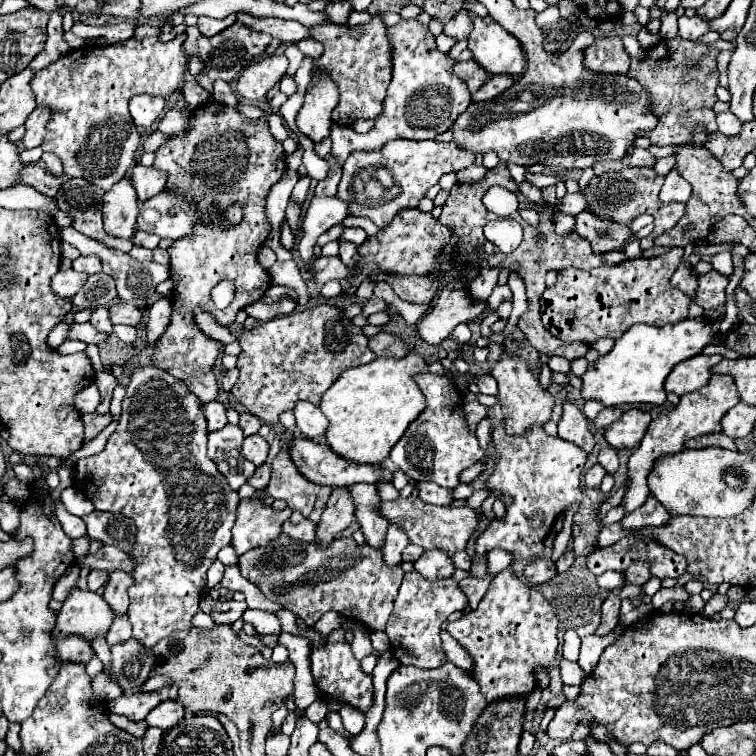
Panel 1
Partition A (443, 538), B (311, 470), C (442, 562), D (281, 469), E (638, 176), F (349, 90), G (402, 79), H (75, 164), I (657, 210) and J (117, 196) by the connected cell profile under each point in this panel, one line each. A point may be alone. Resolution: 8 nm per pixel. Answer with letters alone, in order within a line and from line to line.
A
B
C
D
E I
F
G
H
J

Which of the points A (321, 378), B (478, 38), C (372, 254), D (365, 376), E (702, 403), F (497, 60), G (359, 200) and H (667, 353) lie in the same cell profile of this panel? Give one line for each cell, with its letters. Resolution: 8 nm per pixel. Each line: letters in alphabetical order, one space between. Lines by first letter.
A
B F
C
D
E
G
H

